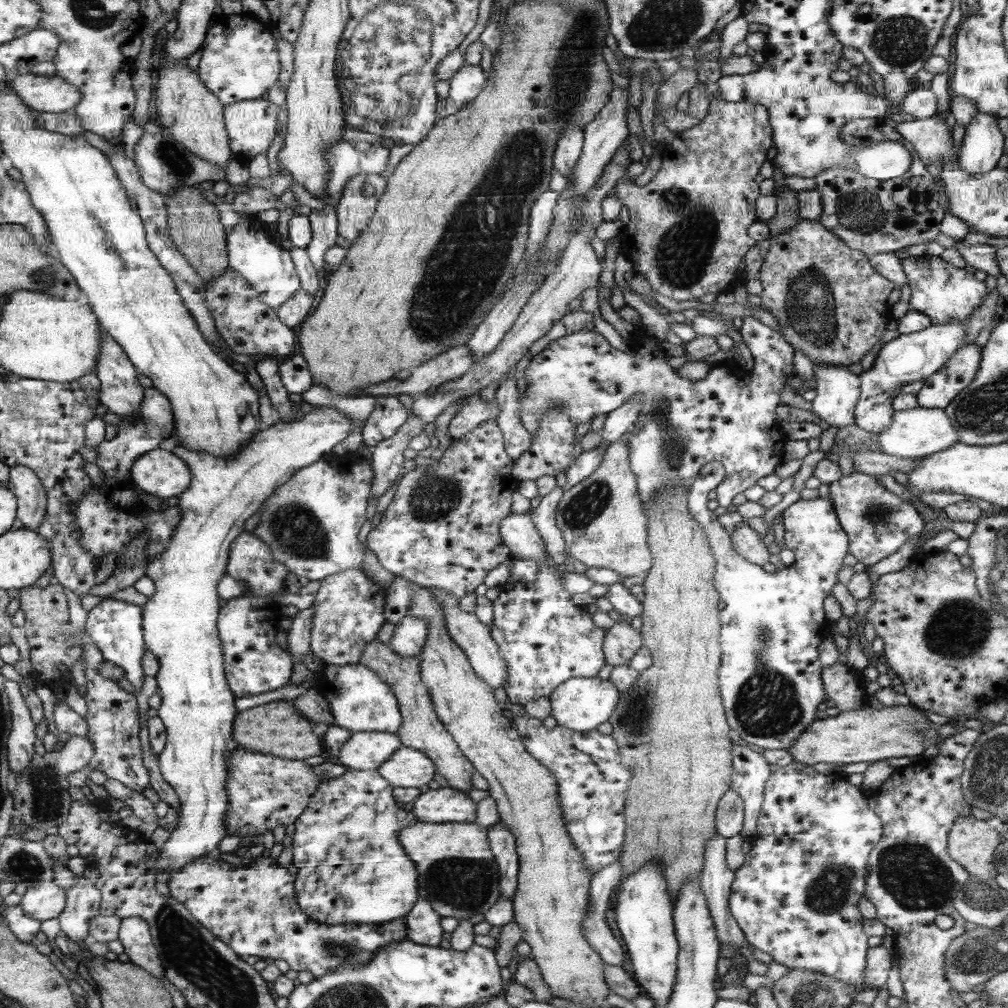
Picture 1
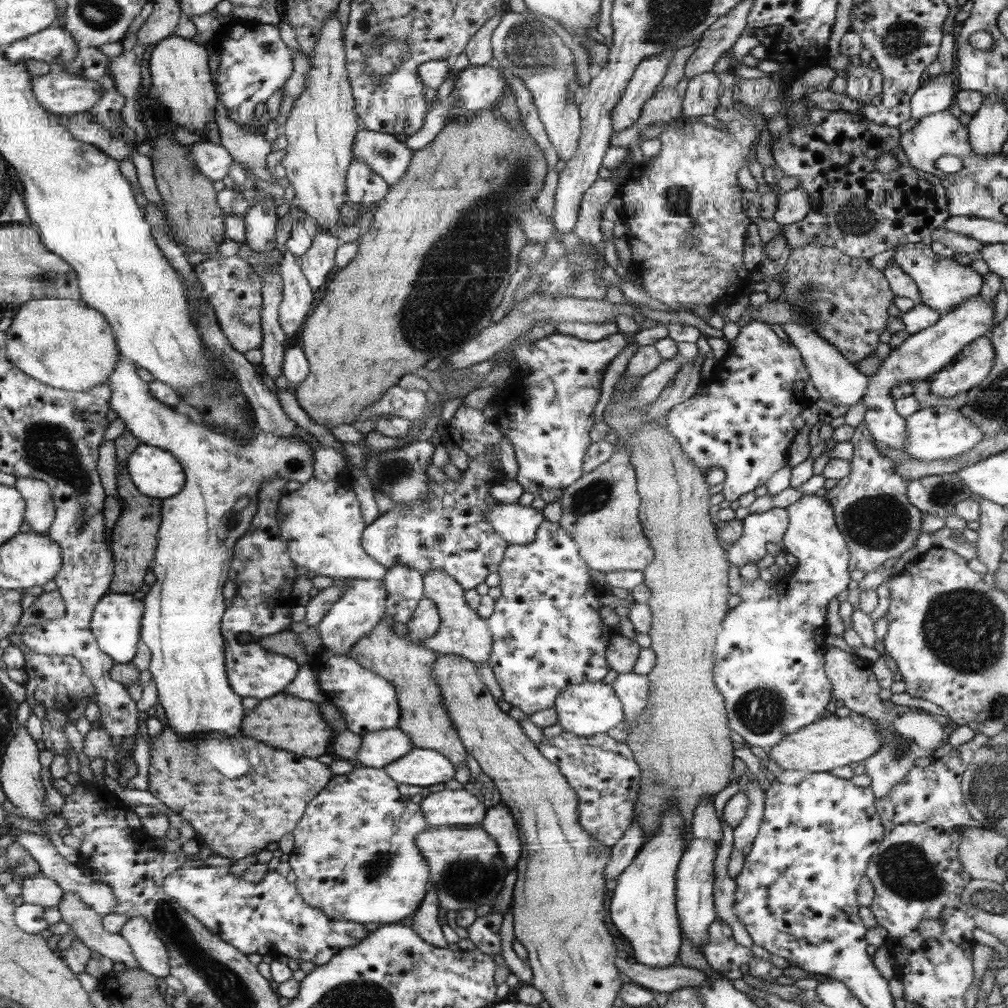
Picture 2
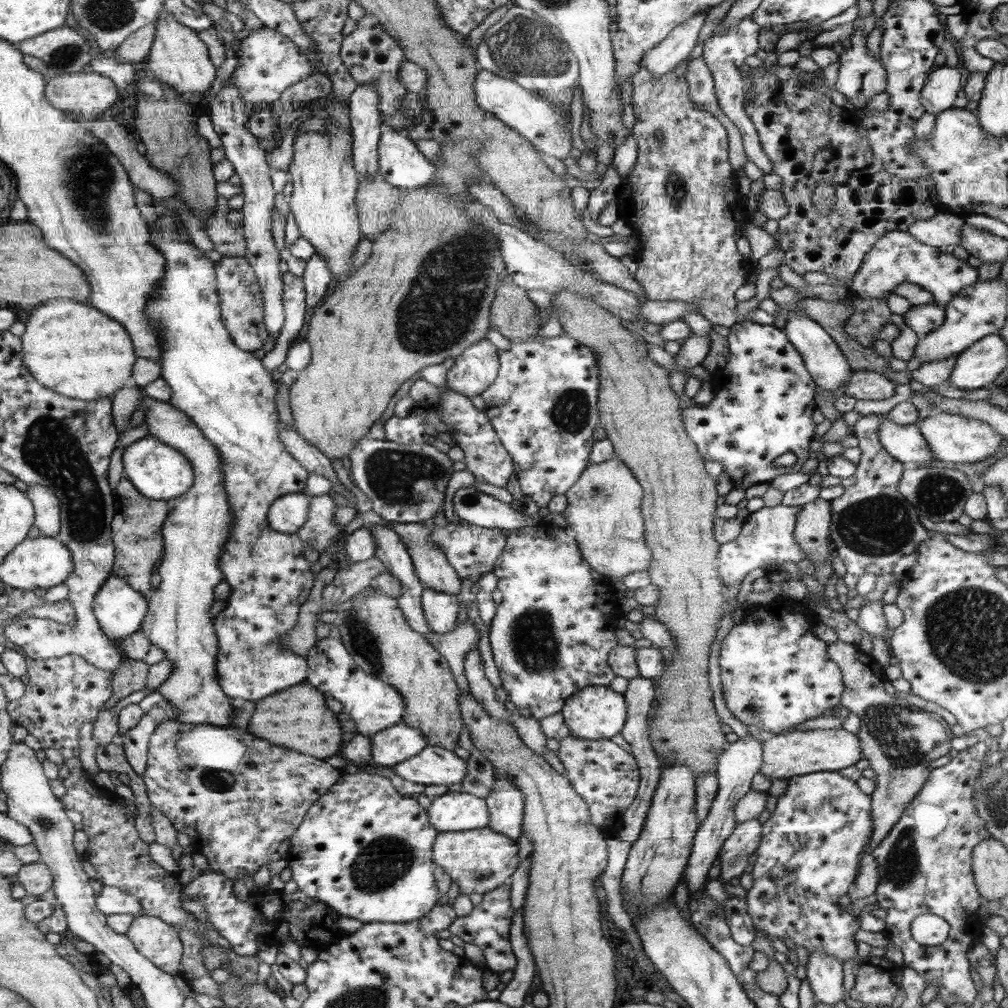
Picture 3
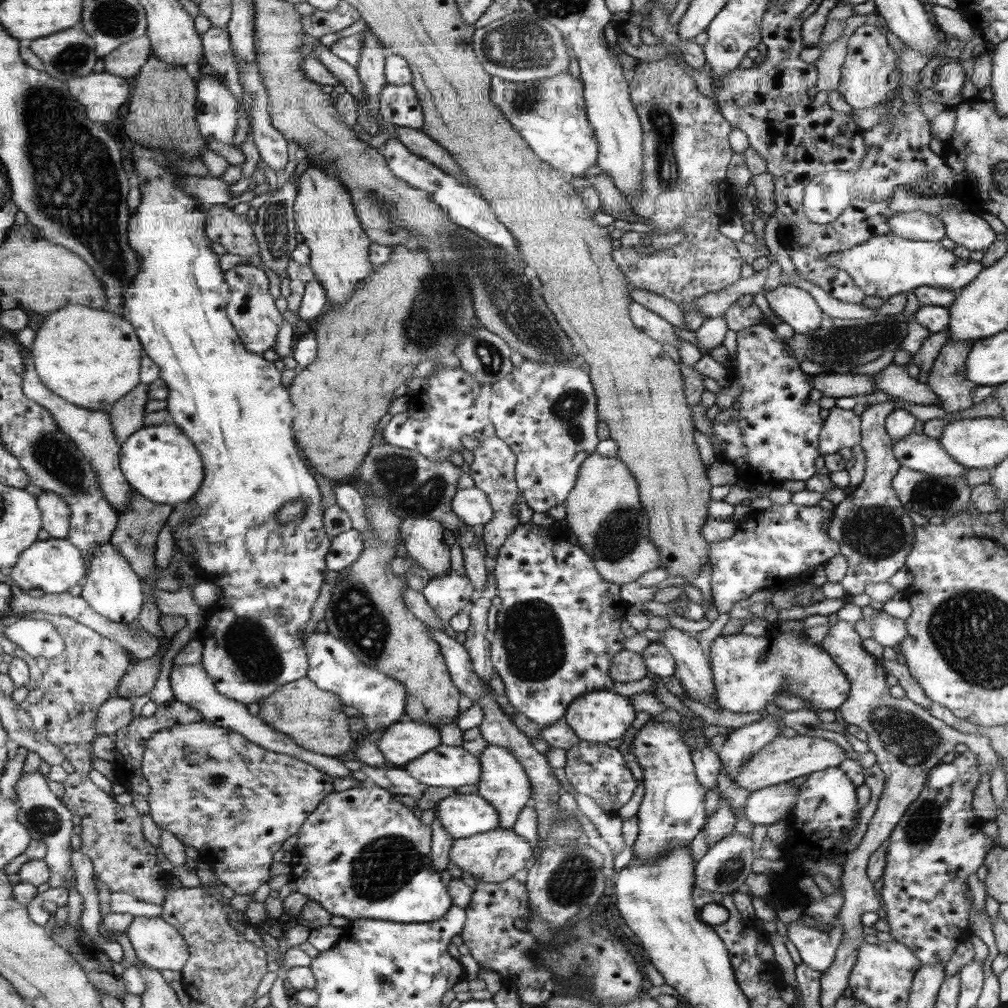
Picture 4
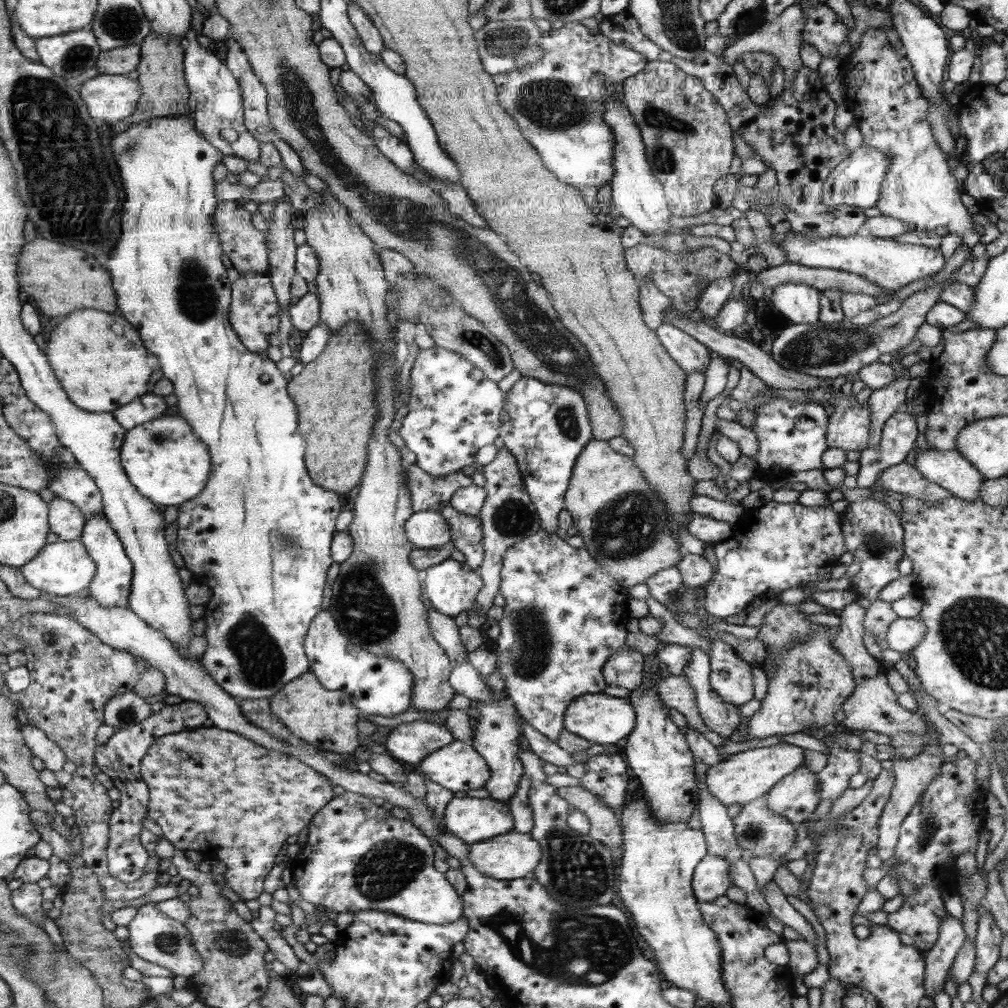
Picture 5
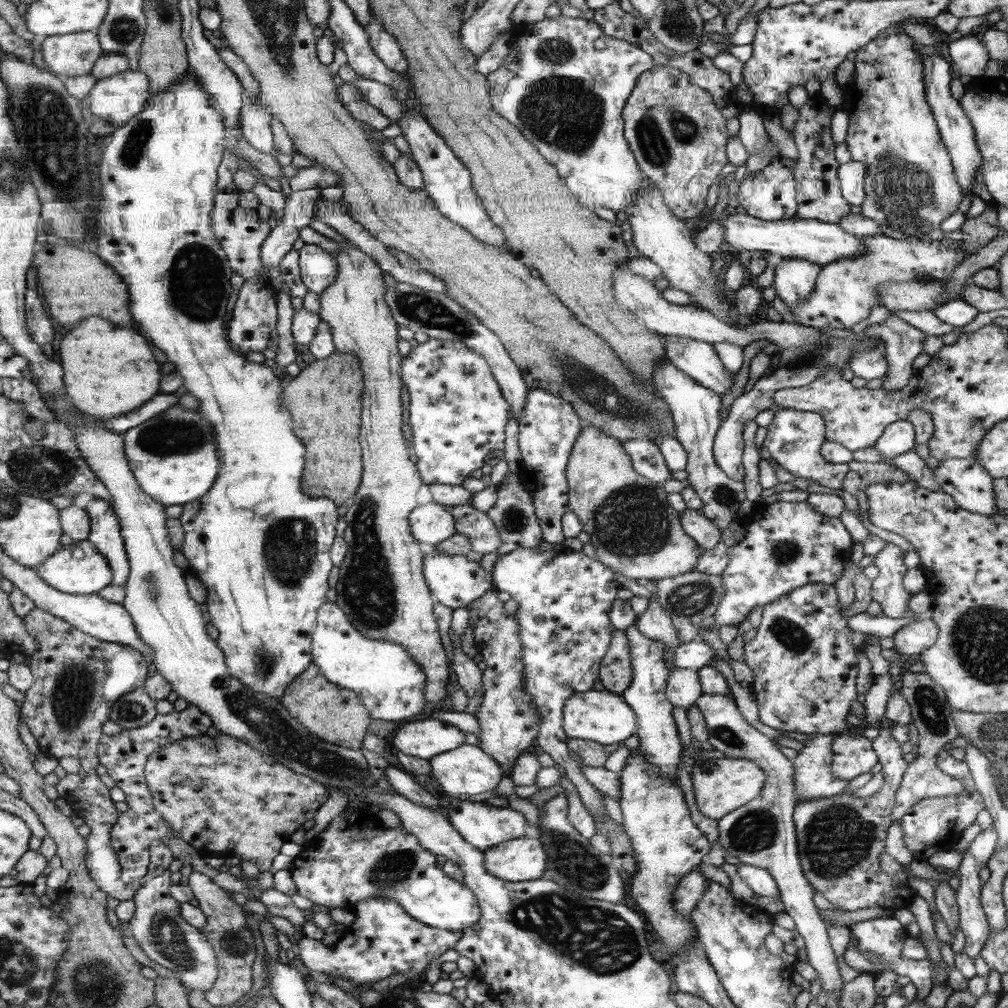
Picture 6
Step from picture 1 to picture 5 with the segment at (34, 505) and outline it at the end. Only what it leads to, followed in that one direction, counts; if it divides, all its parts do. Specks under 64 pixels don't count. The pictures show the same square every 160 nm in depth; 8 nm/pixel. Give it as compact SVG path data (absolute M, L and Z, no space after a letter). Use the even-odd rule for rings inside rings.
M54 496L50 502L50 526L59 540L79 540L84 534L86 519L72 502Z

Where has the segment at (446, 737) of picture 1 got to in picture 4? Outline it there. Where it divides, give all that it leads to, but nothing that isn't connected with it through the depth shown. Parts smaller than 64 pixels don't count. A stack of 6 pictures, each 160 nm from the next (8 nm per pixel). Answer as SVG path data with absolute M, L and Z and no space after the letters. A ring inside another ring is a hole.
M376 499L368 508L365 508L365 512L372 530L370 534L364 536L365 539L370 539L372 544L368 540L364 541L362 556L347 569L348 576L340 584L335 585L323 619L327 622L329 634L337 636L338 639L346 638L346 642L354 642L354 646L358 646L358 654L362 654L362 658L366 658L366 662L370 662L371 667L398 679L406 686L407 713L412 721L428 723L439 730L438 722L456 722L459 715L460 690L454 686L441 646L434 642L430 632L426 632L425 623L412 613L406 598L403 598L406 582L388 568L388 563L397 558L396 545L401 540L399 530L403 520L394 514L388 499Z

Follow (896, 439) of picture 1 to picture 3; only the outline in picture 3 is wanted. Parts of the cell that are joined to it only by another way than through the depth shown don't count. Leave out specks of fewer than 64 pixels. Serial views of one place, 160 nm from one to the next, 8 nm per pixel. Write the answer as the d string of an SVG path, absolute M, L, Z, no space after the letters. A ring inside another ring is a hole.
M932 412L930 416L919 419L916 427L927 440L934 460L956 464L982 462L999 450L1004 439L1004 435L994 430L987 422L950 412Z

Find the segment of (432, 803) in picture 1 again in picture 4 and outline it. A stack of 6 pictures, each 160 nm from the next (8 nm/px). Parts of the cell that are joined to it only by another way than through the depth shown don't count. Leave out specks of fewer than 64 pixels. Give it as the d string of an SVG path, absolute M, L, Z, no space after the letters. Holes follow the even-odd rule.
M452 793L436 806L436 817L455 838L468 838L500 828L501 815L478 794Z

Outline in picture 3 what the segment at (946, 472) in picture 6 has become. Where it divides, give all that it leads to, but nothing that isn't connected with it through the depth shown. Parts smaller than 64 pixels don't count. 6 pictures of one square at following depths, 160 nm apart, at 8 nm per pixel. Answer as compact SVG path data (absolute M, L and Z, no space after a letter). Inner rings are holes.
M885 415L878 434L884 450L907 467L918 467L934 460L927 440L916 425L894 424Z

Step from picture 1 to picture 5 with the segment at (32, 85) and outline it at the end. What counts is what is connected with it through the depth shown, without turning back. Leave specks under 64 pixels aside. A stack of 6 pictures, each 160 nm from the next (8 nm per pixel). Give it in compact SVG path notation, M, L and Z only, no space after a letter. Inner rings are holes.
M99 74L82 84L79 95L88 103L90 114L96 120L111 124L133 116L141 99L141 84L128 75Z

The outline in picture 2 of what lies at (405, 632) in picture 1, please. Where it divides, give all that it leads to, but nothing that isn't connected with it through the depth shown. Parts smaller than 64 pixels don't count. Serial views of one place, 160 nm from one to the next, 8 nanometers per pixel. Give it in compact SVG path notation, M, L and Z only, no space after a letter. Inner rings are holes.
M426 597L418 603L412 618L410 622L407 622L408 642L413 642L418 646L423 644L423 640L432 638L437 633L442 621L437 604Z

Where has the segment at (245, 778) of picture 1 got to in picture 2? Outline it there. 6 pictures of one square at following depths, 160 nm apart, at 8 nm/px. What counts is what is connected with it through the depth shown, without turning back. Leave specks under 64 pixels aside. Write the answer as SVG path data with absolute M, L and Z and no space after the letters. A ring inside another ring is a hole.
M162 706L154 707L153 713L161 719L164 728L152 737L149 746L147 791L166 808L187 820L194 829L196 842L209 846L213 855L218 855L224 863L231 864L245 856L257 855L270 842L279 842L282 836L292 833L300 824L309 802L333 778L330 767L320 760L279 749L242 732L236 736L211 732L193 739L183 739L169 725ZM242 776L246 776L246 784L232 784L232 780Z

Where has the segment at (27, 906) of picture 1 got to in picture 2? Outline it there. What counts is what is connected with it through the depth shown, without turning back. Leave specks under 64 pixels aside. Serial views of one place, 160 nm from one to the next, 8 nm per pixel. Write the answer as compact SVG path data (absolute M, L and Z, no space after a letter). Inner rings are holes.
M42 872L24 877L20 883L24 903L56 906L64 894L60 885Z

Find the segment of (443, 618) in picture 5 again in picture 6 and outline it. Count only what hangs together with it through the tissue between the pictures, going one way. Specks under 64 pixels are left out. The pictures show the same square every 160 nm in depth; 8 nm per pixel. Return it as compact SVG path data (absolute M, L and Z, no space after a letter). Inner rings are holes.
M448 642L452 652L452 666L456 673L456 680L464 690L464 694L468 696L468 703L466 711L468 714L475 715L481 708L483 701L483 680L482 671L474 659L470 659L466 653L463 652L462 646L456 648L453 642Z

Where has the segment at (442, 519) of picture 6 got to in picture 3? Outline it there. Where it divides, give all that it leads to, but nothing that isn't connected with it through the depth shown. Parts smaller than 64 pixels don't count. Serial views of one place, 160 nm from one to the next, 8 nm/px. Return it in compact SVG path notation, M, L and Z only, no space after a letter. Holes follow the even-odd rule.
M398 523L392 529L407 547L416 577L428 588L456 595L461 605L460 589L463 582L442 550L430 540L432 532L422 523Z

